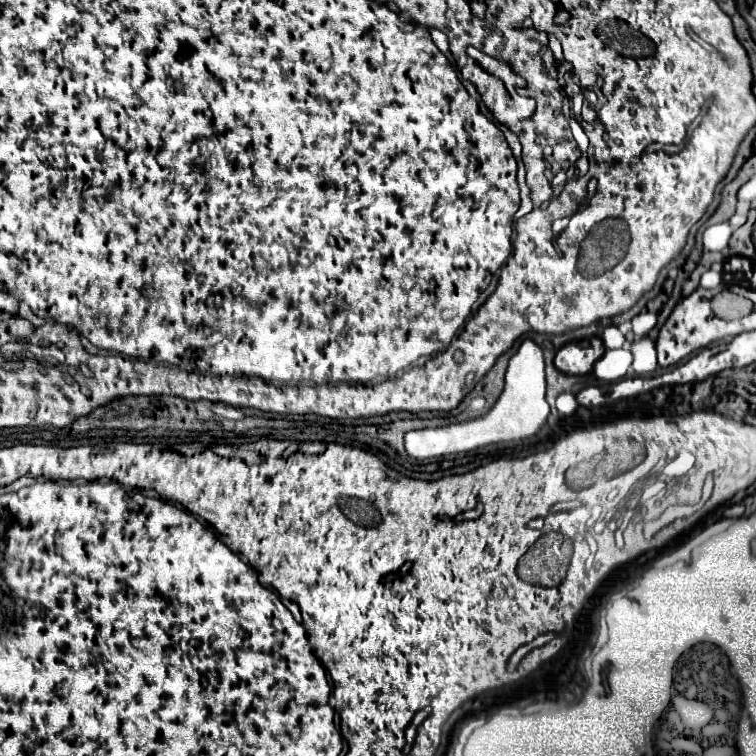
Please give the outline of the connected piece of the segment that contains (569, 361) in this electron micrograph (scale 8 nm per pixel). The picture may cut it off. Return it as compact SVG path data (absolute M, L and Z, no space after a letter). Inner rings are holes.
M599 336L575 340L557 352L555 366L565 374L589 374L593 370L593 362L597 362L603 352L605 344Z

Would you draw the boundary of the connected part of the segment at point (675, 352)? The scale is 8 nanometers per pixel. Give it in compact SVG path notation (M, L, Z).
M697 288L693 294L689 294L687 298L683 298L677 304L677 308L669 316L669 320L663 324L659 338L657 338L657 354L659 354L659 366L661 368L675 366L683 358L687 358L691 352L705 348L707 344L715 342L717 334L721 334L721 330L741 330L741 320L727 322L727 320L721 320L713 314L713 310L709 306L711 298L713 298L713 290Z

